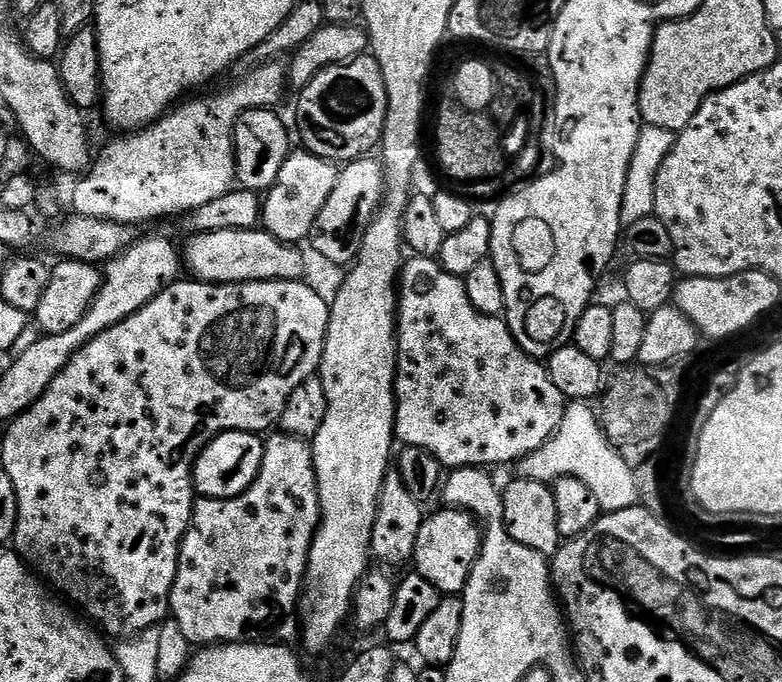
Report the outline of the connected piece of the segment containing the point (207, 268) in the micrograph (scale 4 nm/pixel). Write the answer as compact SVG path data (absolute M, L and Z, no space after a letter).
M218 230L202 232L191 237L182 260L195 279L205 284L247 284L250 280L299 280L305 274L304 256L299 247L283 244L269 232L246 230Z

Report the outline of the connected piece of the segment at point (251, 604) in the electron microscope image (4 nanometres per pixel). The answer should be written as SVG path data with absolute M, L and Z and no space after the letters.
M272 434L264 440L264 457L260 472L256 480L240 496L233 500L209 500L200 498L195 501L192 510L192 524L188 533L180 544L180 561L178 562L178 574L172 587L170 601L170 616L180 627L180 632L195 646L215 646L218 644L239 644L247 641L248 636L255 628L260 628L264 620L272 620L279 612L288 612L296 604L296 591L303 589L308 575L308 555L312 545L312 535L320 524L320 499L318 498L318 482L314 470L314 458L312 457L312 445L309 441L300 440L297 436Z

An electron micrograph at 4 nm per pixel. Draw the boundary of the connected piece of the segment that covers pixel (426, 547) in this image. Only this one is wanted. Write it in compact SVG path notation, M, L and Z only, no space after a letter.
M445 507L444 512L436 512L427 517L418 530L415 571L426 582L430 582L442 594L460 594L468 587L468 575L480 557L482 528L475 516L458 508Z

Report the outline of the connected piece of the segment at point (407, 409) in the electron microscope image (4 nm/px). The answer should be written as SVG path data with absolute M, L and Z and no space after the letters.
M413 255L400 269L398 281L398 315L396 318L396 346L398 359L396 361L396 431L395 439L401 445L418 450L426 450L445 469L475 468L489 466L488 464L512 464L529 456L538 450L554 433L564 417L566 398L558 386L548 377L548 369L539 360L526 355L518 346L508 328L508 321L500 316L482 316L470 302L470 294L466 294L463 279L447 272L440 265L439 259L431 256Z

